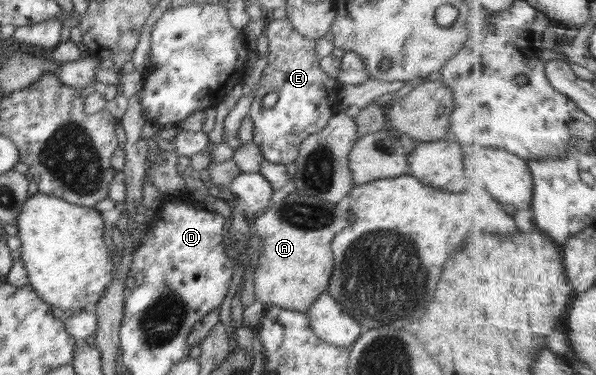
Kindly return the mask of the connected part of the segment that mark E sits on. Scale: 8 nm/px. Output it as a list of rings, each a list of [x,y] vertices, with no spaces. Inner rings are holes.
[[[287,17],[270,18],[264,33],[269,40],[267,67],[248,114],[255,128],[253,142],[259,146],[265,160],[292,167],[301,143],[309,135],[322,131],[334,115],[337,105],[340,104],[337,93],[343,85],[329,78],[329,73],[320,67],[321,57],[314,52],[316,40],[295,31]],[[272,91],[279,96],[277,103],[271,109],[265,109],[261,102]]]

